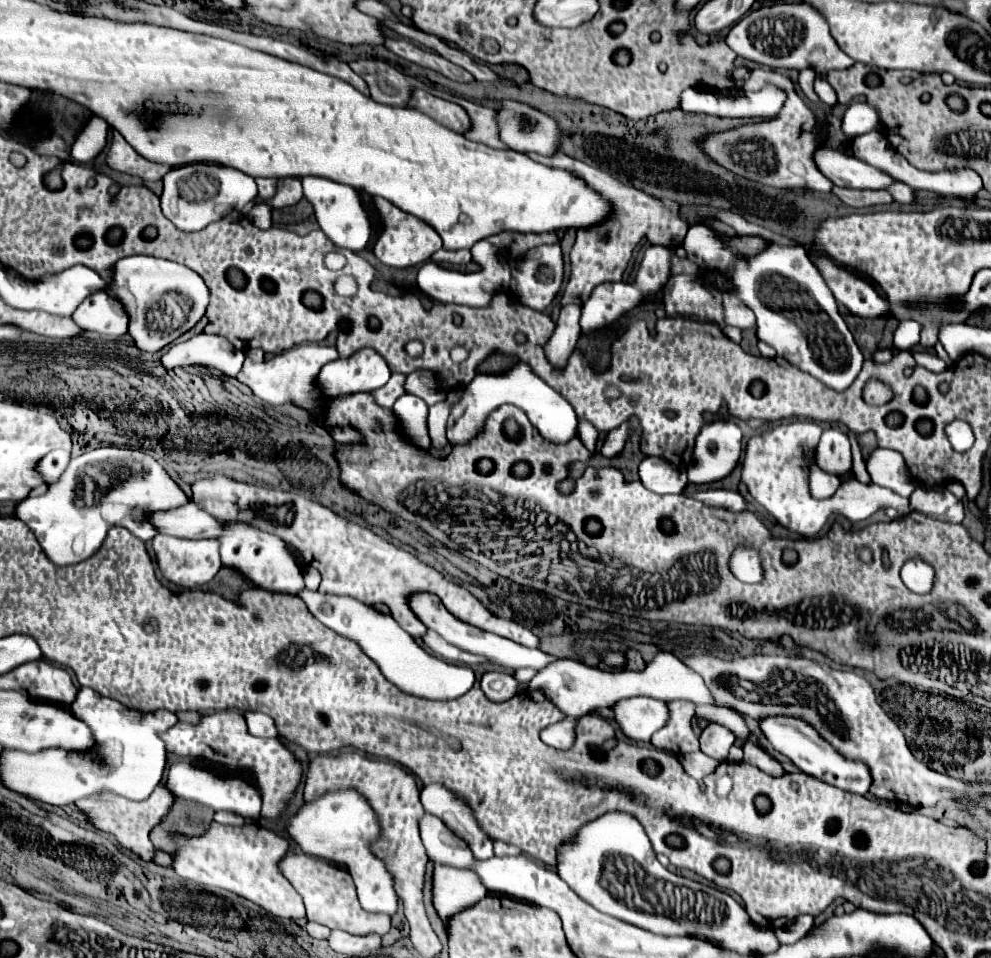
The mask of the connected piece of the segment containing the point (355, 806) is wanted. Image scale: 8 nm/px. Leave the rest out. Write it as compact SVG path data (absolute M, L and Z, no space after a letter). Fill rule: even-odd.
M355 789L331 791L313 803L305 803L299 813L289 819L287 831L299 843L303 853L333 861L351 873L359 903L365 911L387 915L395 913L399 899L393 889L393 879L383 861L369 851L369 843L379 835L377 817L369 803Z

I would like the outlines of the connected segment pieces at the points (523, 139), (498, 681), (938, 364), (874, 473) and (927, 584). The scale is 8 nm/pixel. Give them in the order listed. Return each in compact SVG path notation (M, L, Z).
M503 99L503 101L499 101L499 107L495 111L495 121L499 127L499 139L513 151L539 153L539 155L551 157L561 149L563 131L559 129L559 123L553 117L549 117L547 113L543 113L531 105Z
M489 671L481 679L481 689L489 701L507 701L521 689L527 689L527 685L529 683L519 683L513 675L503 671Z
M913 351L913 357L915 357L917 365L921 365L933 373L941 373L947 367L947 363L943 359L939 359L935 353L929 353L929 351Z
M875 449L866 462L873 484L886 487L902 497L909 498L918 486L909 475L903 455L889 449Z
M909 559L903 569L901 569L901 579L907 589L919 595L927 595L933 589L933 579L935 579L935 569L931 563L923 559Z

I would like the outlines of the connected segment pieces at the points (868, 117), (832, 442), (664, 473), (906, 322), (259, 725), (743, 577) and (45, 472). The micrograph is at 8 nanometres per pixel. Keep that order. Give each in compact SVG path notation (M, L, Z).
M853 103L843 117L843 131L849 137L859 137L863 133L873 131L873 127L879 123L879 113L875 113L875 107L867 103Z
M837 429L823 431L815 449L815 461L825 473L835 473L837 477L847 475L851 471L849 437Z
M645 457L639 465L639 477L649 491L659 495L683 493L683 489L687 487L685 469L675 469L659 457Z
M903 319L898 323L893 335L895 349L913 349L919 339L919 323L913 319Z
M246 712L244 714L248 731L257 737L277 737L275 723L269 715L261 712Z
M739 543L729 559L731 573L743 583L759 583L763 579L761 555L753 545Z
M51 451L39 461L39 473L45 477L45 483L55 483L69 463L69 451Z

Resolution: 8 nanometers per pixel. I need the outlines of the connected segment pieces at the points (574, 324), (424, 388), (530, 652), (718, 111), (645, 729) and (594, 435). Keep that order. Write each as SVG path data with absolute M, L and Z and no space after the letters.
M565 305L561 307L561 315L557 319L557 329L547 343L547 357L553 365L563 367L567 357L577 345L581 327L579 327L581 305Z
M425 371L409 373L403 387L405 387L405 393L421 397L427 405L435 405L435 403L443 401L443 397L447 395L445 391L439 389L439 381L433 377L431 371L427 371L427 373Z
M411 593L411 597L407 599L411 611L425 623L425 627L437 631L445 641L457 645L459 649L463 651L469 651L469 653L475 653L475 655L483 655L487 657L491 663L495 665L503 665L503 667L511 667L511 669L521 669L521 667L535 667L535 669L543 669L547 667L549 663L557 661L557 657L553 655L547 655L539 649L529 649L529 647L523 647L523 645L517 645L509 639L503 639L503 637L497 637L493 633L487 633L487 631L481 631L473 625L467 625L463 621L459 621L457 617L453 617L445 605L439 601L439 597L435 597L433 593Z
M765 85L761 91L739 91L737 97L723 97L711 91L687 89L681 95L685 113L707 113L733 119L771 119L783 107L787 93L775 85Z
M631 697L619 701L615 707L615 721L621 731L633 741L649 741L651 735L669 721L667 703L651 697Z
M581 420L578 422L579 437L593 454L596 453L596 443L598 439L598 431L588 421Z

